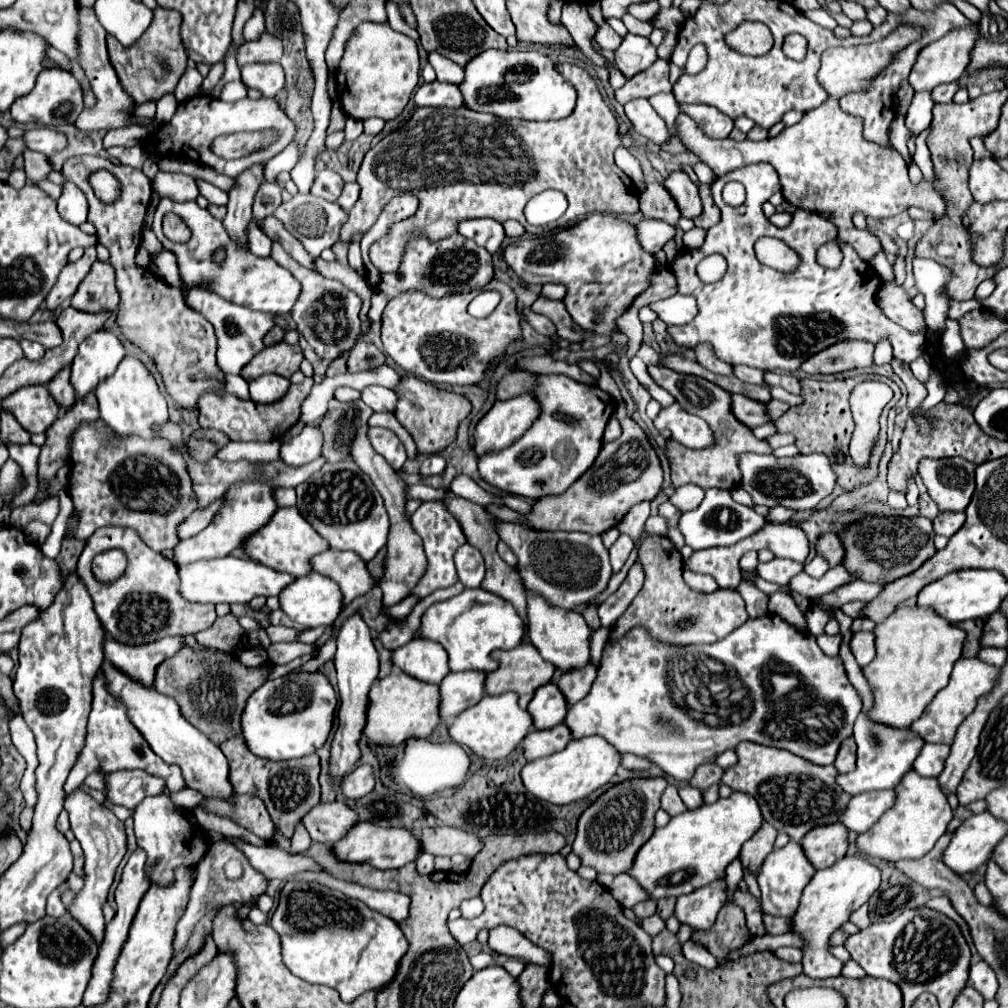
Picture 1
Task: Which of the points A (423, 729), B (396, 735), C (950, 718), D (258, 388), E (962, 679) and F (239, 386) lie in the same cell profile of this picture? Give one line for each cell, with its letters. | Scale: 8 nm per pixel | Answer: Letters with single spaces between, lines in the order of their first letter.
A B
C E
D
F

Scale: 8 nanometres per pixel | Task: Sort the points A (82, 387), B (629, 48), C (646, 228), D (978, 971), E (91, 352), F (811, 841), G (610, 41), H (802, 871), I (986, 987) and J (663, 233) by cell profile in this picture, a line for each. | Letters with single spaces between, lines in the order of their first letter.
A E
B
C J
D I
F
G
H

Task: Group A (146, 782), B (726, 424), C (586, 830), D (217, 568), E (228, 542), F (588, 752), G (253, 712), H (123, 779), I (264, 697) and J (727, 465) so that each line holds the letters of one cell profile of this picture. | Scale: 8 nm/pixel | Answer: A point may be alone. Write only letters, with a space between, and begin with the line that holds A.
A H
B J
C
D
E
F
G I

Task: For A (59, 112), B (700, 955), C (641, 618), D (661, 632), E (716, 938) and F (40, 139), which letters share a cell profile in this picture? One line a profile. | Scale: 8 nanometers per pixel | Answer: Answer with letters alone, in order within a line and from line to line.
A
B
C D
E
F

